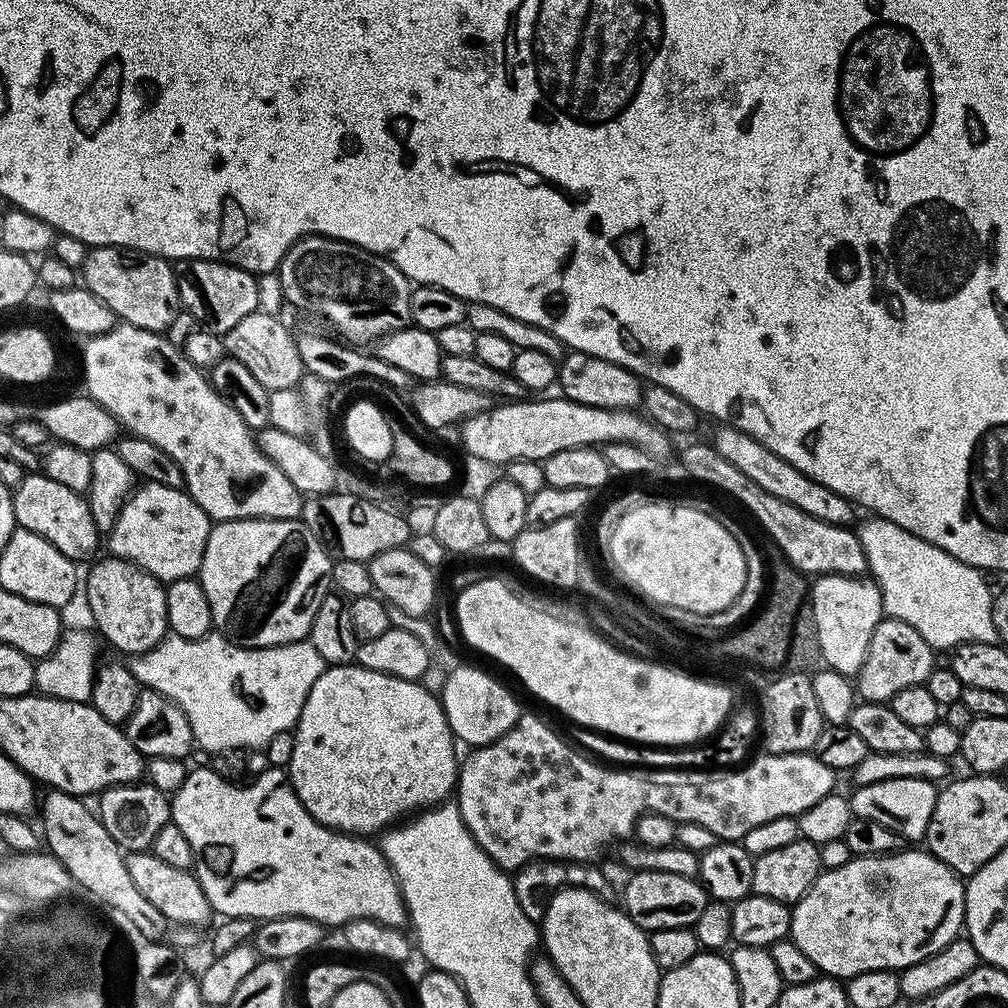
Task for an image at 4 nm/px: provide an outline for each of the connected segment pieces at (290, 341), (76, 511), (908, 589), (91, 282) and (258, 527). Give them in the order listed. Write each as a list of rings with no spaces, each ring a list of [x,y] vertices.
[[[264,311],[246,314],[238,326],[230,326],[230,330],[223,333],[225,353],[231,359],[242,362],[242,366],[246,366],[246,370],[250,370],[250,374],[254,374],[254,378],[258,378],[269,392],[296,388],[305,379],[306,373],[293,329],[288,329],[278,317]]]
[[[43,474],[25,475],[22,486],[12,492],[12,509],[19,527],[46,538],[46,542],[53,544],[73,562],[81,562],[80,560],[86,559],[99,544],[101,547],[102,532],[90,514],[87,499],[81,493],[54,482],[54,478]]]
[[[868,518],[861,528],[855,529],[856,537],[862,542],[862,550],[866,554],[868,572],[871,579],[876,581],[882,594],[885,613],[889,617],[906,622],[926,638],[926,642],[933,650],[951,650],[957,644],[966,642],[986,642],[987,644],[997,643],[998,637],[994,618],[992,617],[992,602],[994,599],[993,589],[988,589],[984,581],[985,573],[979,568],[971,568],[966,562],[946,554],[938,546],[902,530],[889,520],[879,518]]]
[[[96,246],[88,253],[82,269],[83,287],[92,291],[125,324],[133,324],[147,332],[167,333],[168,327],[176,320],[176,312],[181,311],[173,265],[162,256],[151,256],[148,252],[137,252],[135,248],[113,248]]]
[[[303,519],[294,520],[226,520],[213,523],[212,532],[206,542],[206,550],[202,558],[202,566],[198,573],[198,579],[202,590],[206,590],[206,602],[210,602],[210,614],[212,615],[212,627],[218,630],[219,635],[242,648],[272,648],[275,644],[293,644],[305,639],[311,633],[314,614],[318,614],[318,606],[326,595],[326,581],[332,570],[332,560],[327,548],[324,547],[319,535],[311,532],[304,524]]]

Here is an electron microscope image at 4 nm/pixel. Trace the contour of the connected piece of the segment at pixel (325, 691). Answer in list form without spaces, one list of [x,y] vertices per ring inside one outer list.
[[[355,662],[325,667],[318,682],[310,686],[310,694],[306,694],[294,735],[294,754],[286,769],[288,783],[296,791],[300,805],[319,824],[337,832],[379,833],[409,814],[447,801],[456,787],[458,744],[448,725],[444,707],[433,689],[414,680],[366,670]]]

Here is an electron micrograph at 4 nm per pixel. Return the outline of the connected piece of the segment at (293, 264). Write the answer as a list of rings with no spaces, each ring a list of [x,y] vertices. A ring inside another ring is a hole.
[[[302,236],[288,247],[288,252],[281,258],[279,276],[280,292],[294,307],[329,320],[341,332],[339,335],[345,341],[375,342],[412,324],[410,298],[413,281],[409,280],[401,268],[392,263],[387,256],[376,256],[365,248],[359,248],[357,244],[348,244],[345,240],[336,240],[332,236]]]

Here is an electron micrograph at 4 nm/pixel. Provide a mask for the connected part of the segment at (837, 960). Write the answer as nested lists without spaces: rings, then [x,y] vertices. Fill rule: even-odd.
[[[901,850],[883,856],[853,856],[851,860],[846,862],[846,866],[821,871],[820,876],[813,882],[812,889],[803,898],[796,901],[792,908],[790,939],[796,943],[798,950],[802,950],[802,954],[806,954],[806,958],[810,958],[810,962],[814,962],[816,969],[823,975],[833,978],[851,978],[868,971],[903,970],[914,966],[914,962],[922,962],[922,958],[930,958],[930,954],[938,954],[938,950],[942,950],[942,946],[946,946],[950,941],[961,935],[964,928],[965,881],[931,852],[927,850],[921,850],[921,852],[908,851]]]

